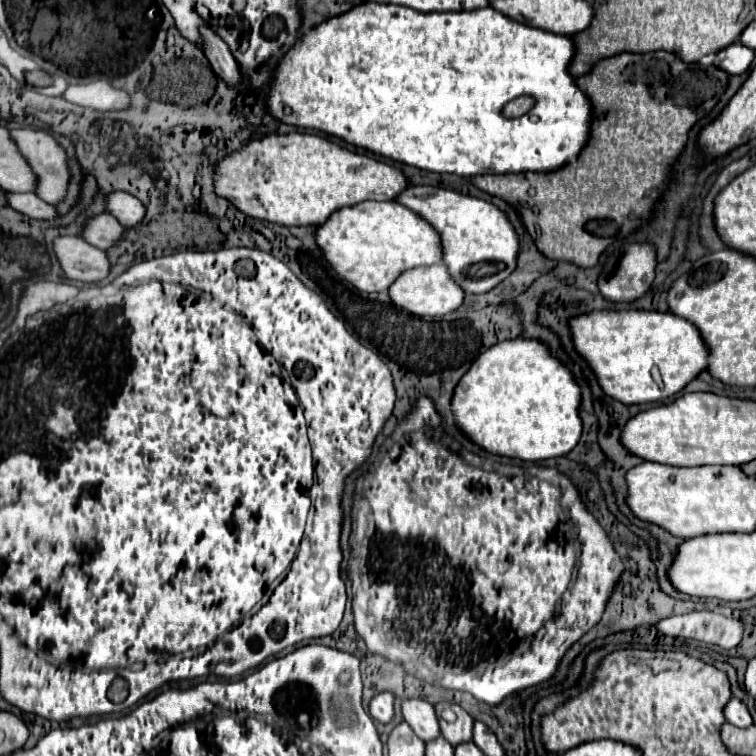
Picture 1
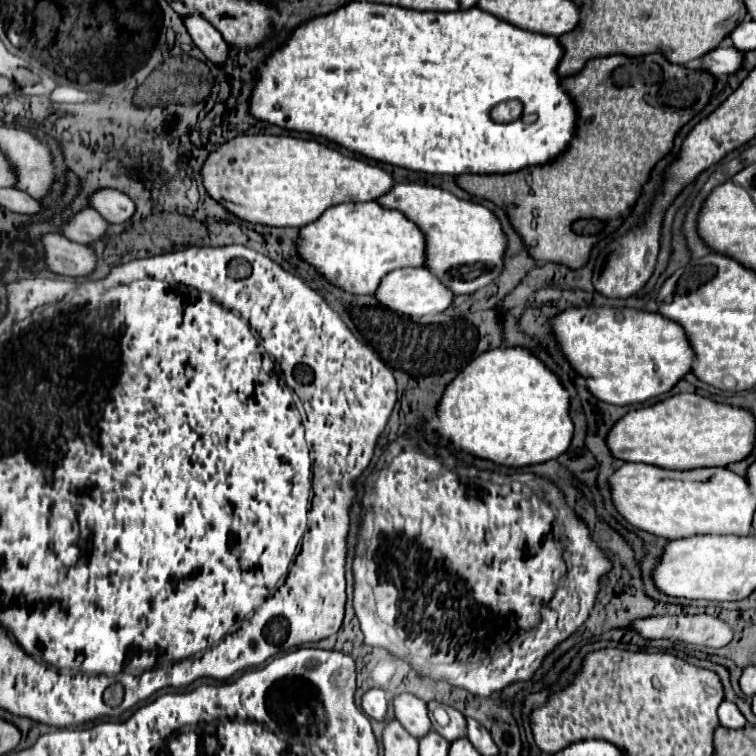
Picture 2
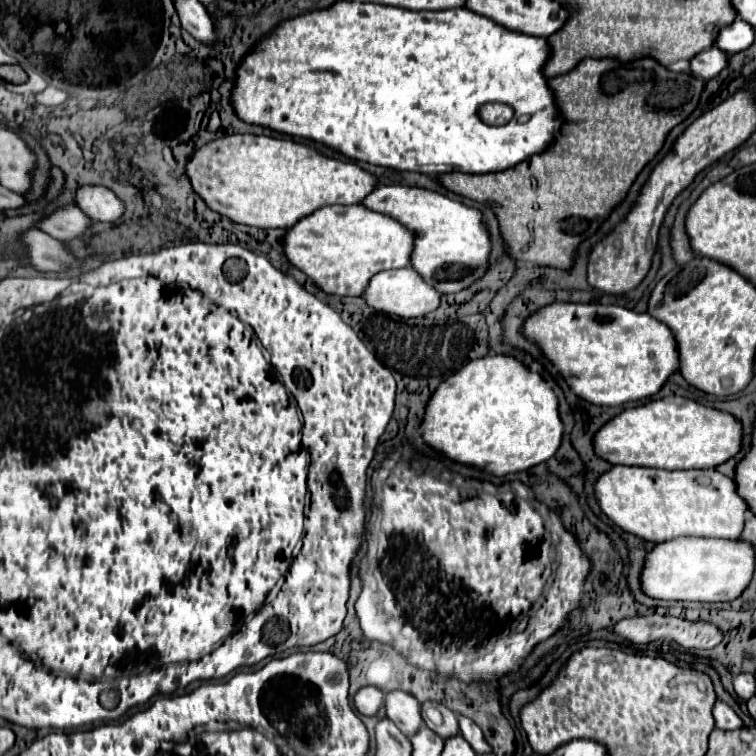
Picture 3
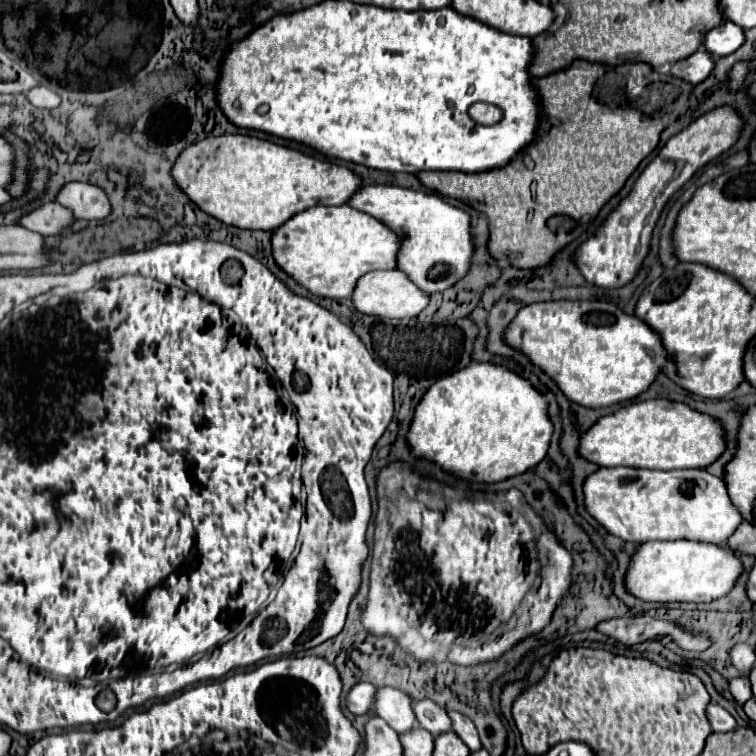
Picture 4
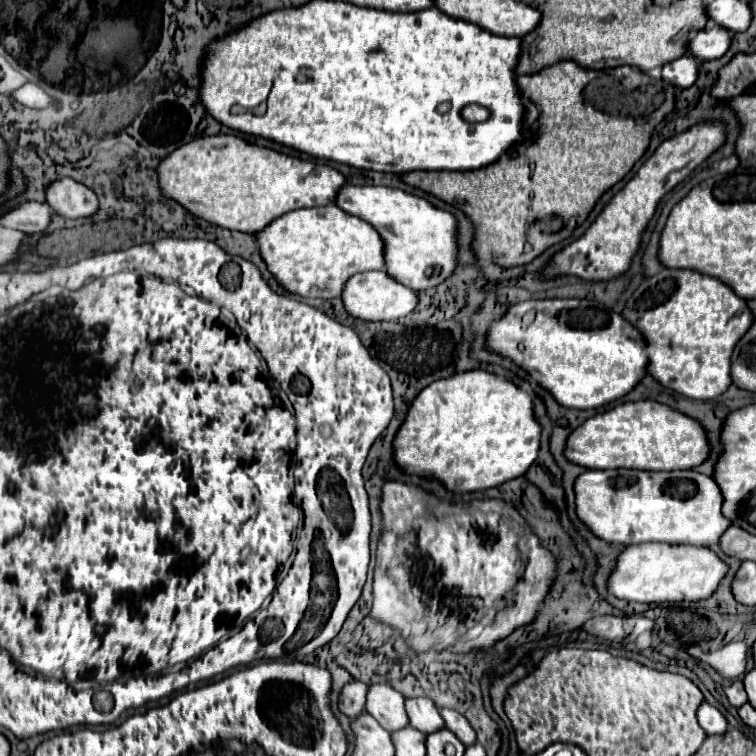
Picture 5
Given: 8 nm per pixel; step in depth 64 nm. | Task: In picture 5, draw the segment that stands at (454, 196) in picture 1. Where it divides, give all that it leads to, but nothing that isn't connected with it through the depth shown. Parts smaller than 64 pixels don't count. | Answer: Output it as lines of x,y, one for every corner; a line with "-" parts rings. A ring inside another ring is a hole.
346,184
336,206
370,222
386,244
386,272
408,288
420,292
448,280
458,266
458,220
452,212
436,208
422,196
386,188

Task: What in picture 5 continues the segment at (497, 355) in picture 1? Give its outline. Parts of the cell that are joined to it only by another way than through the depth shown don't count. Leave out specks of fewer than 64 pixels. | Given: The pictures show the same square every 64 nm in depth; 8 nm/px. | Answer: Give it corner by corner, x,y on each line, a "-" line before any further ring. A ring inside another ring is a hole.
468,370
432,382
414,398
406,422
400,426
394,438
394,456
396,462
410,474
438,478
452,492
476,492
522,476
538,458
540,438
542,426
536,420
534,402
526,390
504,376
496,376
486,370

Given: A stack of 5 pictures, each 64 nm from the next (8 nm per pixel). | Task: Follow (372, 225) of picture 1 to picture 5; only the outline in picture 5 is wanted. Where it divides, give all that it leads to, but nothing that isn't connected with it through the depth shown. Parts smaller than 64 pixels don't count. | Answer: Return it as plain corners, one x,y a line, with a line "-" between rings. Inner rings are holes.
334,204
288,212
258,232
258,242
276,280
286,290
306,298
340,298
348,276
384,268
384,240
376,228
358,216
348,216

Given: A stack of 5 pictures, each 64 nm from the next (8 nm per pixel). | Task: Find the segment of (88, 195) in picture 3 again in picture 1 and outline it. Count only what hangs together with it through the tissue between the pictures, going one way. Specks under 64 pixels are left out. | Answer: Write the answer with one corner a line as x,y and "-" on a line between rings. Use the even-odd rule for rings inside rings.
112,192
108,196
108,212
114,214
124,226
134,228
142,224
146,216
146,206
128,192

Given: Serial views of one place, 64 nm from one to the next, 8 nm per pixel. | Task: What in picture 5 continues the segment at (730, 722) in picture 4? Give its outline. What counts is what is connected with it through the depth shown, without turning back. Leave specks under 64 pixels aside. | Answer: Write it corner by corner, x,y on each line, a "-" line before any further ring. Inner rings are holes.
704,702
700,706
700,710
698,710
698,722
706,730
706,734
724,734
728,730
726,716
718,708
710,706
708,702

